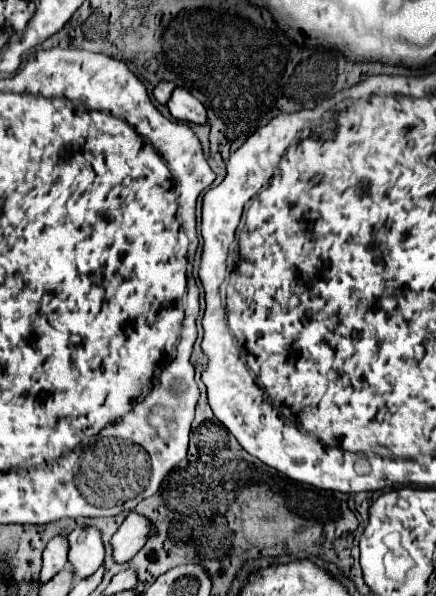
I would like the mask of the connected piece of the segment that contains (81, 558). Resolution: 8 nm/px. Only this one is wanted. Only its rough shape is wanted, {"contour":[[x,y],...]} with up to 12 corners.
{"contour":[[76,526],[68,564],[86,578],[104,562],[102,532]]}

